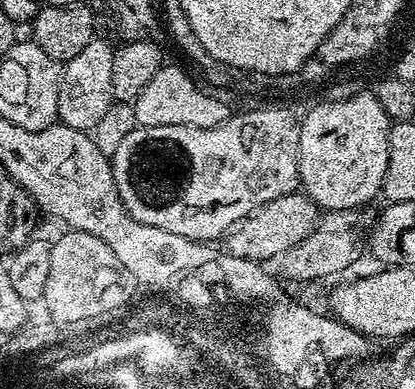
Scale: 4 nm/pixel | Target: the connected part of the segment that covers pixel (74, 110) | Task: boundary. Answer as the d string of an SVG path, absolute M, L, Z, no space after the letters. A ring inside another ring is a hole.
M98 36L61 67L58 83L58 122L61 125L94 132L94 129L105 120L110 105L115 105L116 102L112 92L114 52L115 47L109 46L101 36Z

